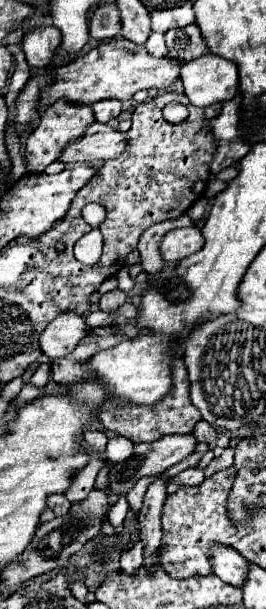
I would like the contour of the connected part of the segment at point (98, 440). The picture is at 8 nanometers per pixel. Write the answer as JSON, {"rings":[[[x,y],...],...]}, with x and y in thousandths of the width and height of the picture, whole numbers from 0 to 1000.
{"rings":[[[320,703],[320,709],[312,709],[312,719],[365,739],[365,742],[395,742],[395,732],[402,732],[402,716],[380,709],[380,706],[365,706],[365,703]]]}

